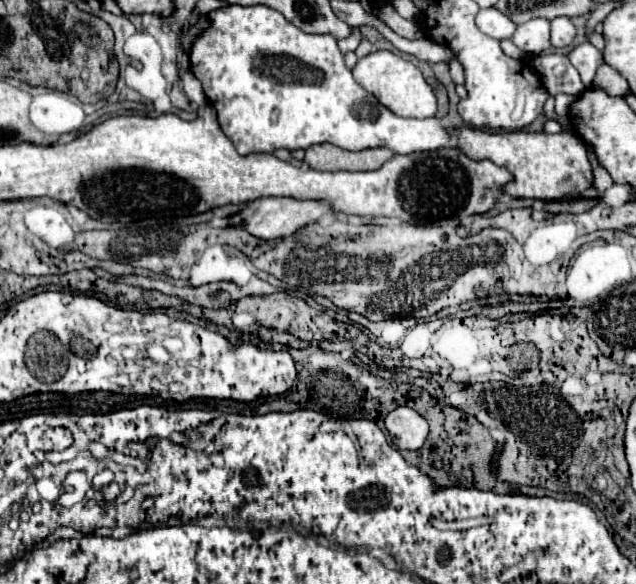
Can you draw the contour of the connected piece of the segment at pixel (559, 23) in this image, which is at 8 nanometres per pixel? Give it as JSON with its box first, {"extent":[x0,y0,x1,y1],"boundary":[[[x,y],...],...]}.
{"extent":[551,17,575,47],"boundary":[[[557,17],[551,21],[551,45],[567,47],[575,37],[575,27],[569,17]]]}

